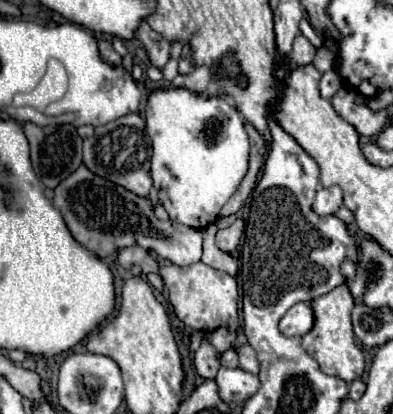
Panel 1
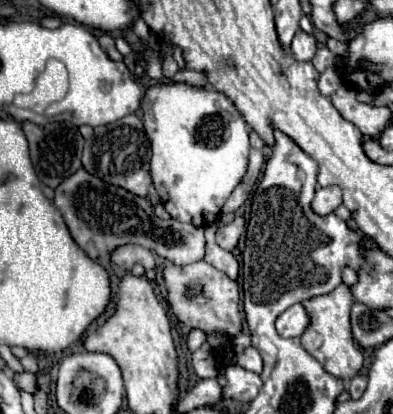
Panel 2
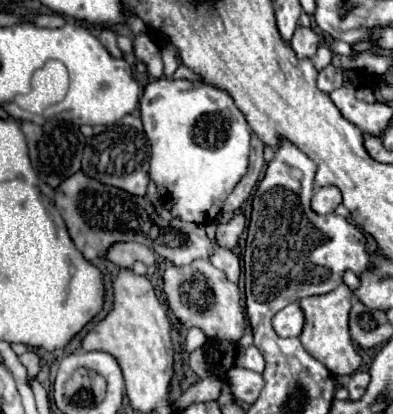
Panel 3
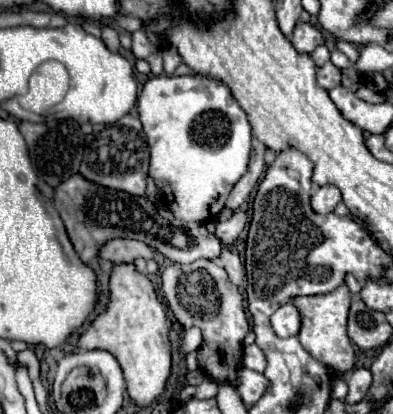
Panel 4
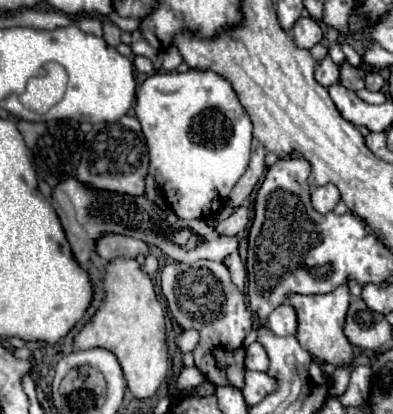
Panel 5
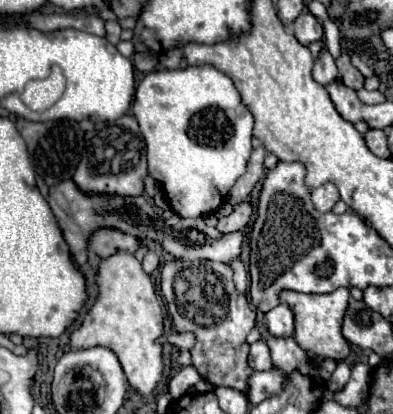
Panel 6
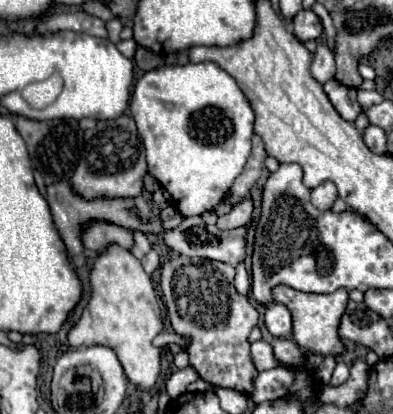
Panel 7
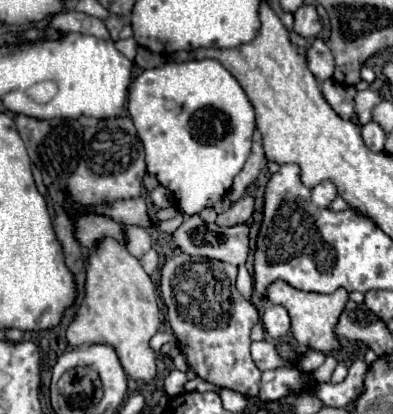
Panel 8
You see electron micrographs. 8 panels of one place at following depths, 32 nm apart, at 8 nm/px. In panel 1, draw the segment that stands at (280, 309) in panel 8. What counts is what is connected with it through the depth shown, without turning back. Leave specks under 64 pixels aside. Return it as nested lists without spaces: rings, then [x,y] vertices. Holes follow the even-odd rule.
[[[308,302],[294,304],[286,316],[280,320],[280,330],[284,336],[304,336],[314,326],[312,306]]]

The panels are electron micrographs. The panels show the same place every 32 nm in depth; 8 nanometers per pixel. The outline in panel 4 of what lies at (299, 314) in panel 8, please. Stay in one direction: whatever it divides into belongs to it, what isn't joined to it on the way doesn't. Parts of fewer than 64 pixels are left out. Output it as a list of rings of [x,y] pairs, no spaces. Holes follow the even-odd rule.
[[[346,284],[338,286],[334,292],[328,292],[324,296],[298,296],[292,302],[298,306],[302,316],[302,330],[298,334],[300,344],[310,352],[312,358],[320,360],[324,366],[332,368],[334,372],[346,374],[356,368],[356,352],[352,346],[352,340],[346,332],[346,320],[350,310],[350,290]]]

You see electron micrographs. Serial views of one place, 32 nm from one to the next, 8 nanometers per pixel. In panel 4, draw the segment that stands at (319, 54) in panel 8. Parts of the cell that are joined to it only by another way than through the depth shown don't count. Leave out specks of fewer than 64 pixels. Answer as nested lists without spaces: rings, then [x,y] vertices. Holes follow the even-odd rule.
[[[326,62],[322,68],[318,68],[318,86],[324,90],[332,90],[342,84],[342,72],[332,64]]]

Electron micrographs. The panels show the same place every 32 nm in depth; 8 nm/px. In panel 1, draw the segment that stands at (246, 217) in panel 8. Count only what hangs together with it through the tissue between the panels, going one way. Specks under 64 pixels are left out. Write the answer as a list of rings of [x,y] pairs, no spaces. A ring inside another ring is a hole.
[[[236,220],[226,230],[218,230],[218,234],[216,234],[216,246],[222,252],[228,252],[228,254],[234,252],[238,248],[238,242],[242,238],[242,232],[244,232],[244,222],[242,220]]]

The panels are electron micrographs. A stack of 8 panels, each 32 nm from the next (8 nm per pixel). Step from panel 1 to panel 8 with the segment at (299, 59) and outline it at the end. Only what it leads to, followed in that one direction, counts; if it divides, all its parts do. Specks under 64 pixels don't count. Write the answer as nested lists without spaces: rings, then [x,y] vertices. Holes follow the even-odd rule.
[[[300,6],[294,14],[294,32],[302,38],[316,38],[322,32],[322,22],[314,6]]]

